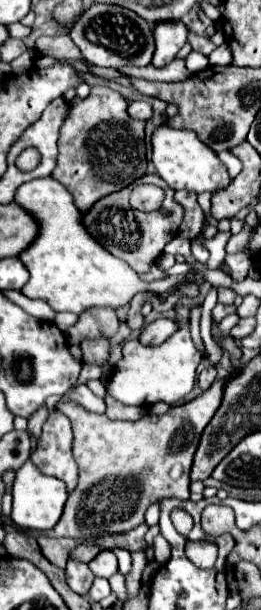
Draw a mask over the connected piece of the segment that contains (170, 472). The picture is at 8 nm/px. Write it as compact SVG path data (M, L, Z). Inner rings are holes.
M238 343L228 353L234 369L228 377L216 381L208 391L204 391L196 399L172 407L164 415L146 415L136 423L112 421L106 415L88 413L76 403L58 403L56 409L64 411L64 415L72 421L74 429L74 459L80 471L78 485L70 493L64 513L54 529L50 531L18 529L18 531L32 537L74 537L74 539L90 539L102 533L126 533L136 525L144 523L144 513L150 503L160 499L186 501L190 497L188 473L192 467L192 455L196 453L200 435L222 403L226 381L240 369L242 351Z

